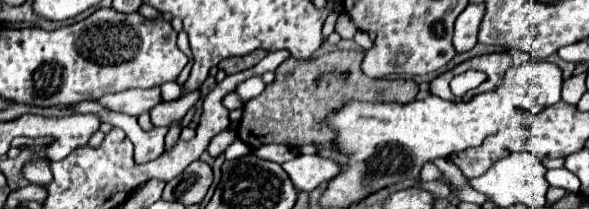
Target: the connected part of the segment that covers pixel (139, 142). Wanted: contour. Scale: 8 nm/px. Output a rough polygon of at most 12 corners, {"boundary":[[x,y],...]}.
{"boundary":[[87,100],[69,107],[96,113],[120,127],[134,143],[134,161],[150,163],[164,153],[168,127],[144,131],[136,117],[106,110]]}

